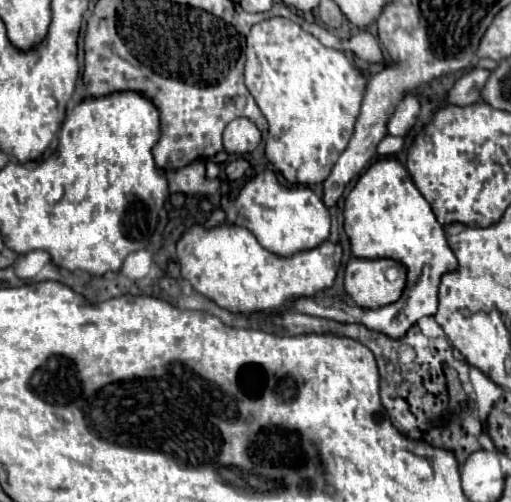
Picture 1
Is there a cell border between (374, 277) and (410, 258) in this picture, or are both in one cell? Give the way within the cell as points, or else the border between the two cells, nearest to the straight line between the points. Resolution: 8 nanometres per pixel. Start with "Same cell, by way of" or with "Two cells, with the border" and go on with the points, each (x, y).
Two cells, with the border (353, 257), (369, 260), (393, 259), (400, 265), (403, 265), (407, 273), (406, 288), (398, 301), (376, 310), (356, 308)

